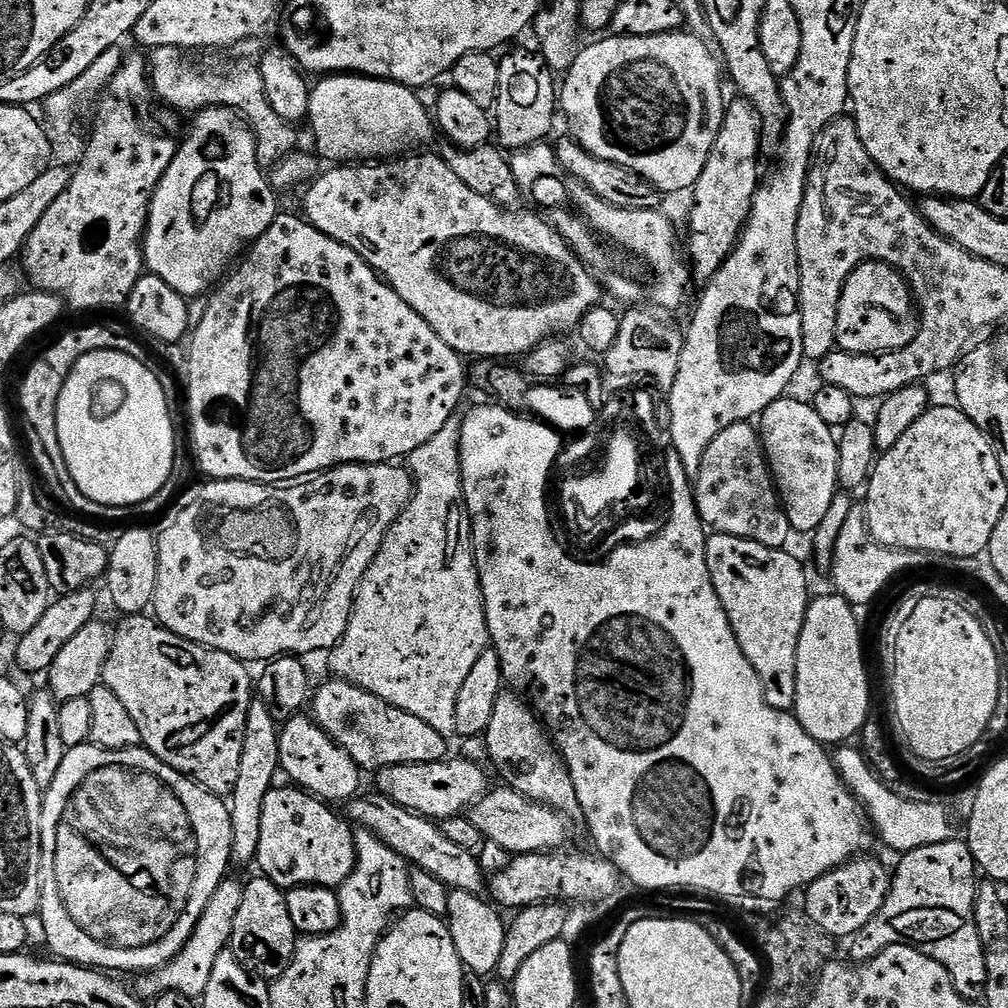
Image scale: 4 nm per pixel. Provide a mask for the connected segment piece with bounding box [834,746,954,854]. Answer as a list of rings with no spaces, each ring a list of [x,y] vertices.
[[[840,746],[835,749],[834,759],[836,769],[844,784],[849,788],[856,799],[864,806],[868,819],[875,833],[884,839],[888,848],[893,848],[896,854],[913,852],[922,846],[930,846],[938,842],[946,842],[953,839],[952,816],[940,804],[931,804],[928,800],[907,800],[904,796],[896,793],[895,787],[889,786],[876,775],[868,757],[859,747]]]

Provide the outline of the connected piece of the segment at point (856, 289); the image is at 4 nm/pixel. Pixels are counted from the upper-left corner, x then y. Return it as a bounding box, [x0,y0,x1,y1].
[836,260,918,356]

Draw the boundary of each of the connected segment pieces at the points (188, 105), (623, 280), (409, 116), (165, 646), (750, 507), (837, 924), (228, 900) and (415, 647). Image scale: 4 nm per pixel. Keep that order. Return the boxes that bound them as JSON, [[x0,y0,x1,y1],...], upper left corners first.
[[146,47,297,170],[511,142,694,313],[307,74,434,162],[103,614,254,797],[694,423,794,548],[803,858,892,938],[134,878,244,998],[328,415,489,738]]

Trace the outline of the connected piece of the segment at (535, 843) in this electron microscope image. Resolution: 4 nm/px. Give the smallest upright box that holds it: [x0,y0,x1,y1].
[466,787,569,854]

